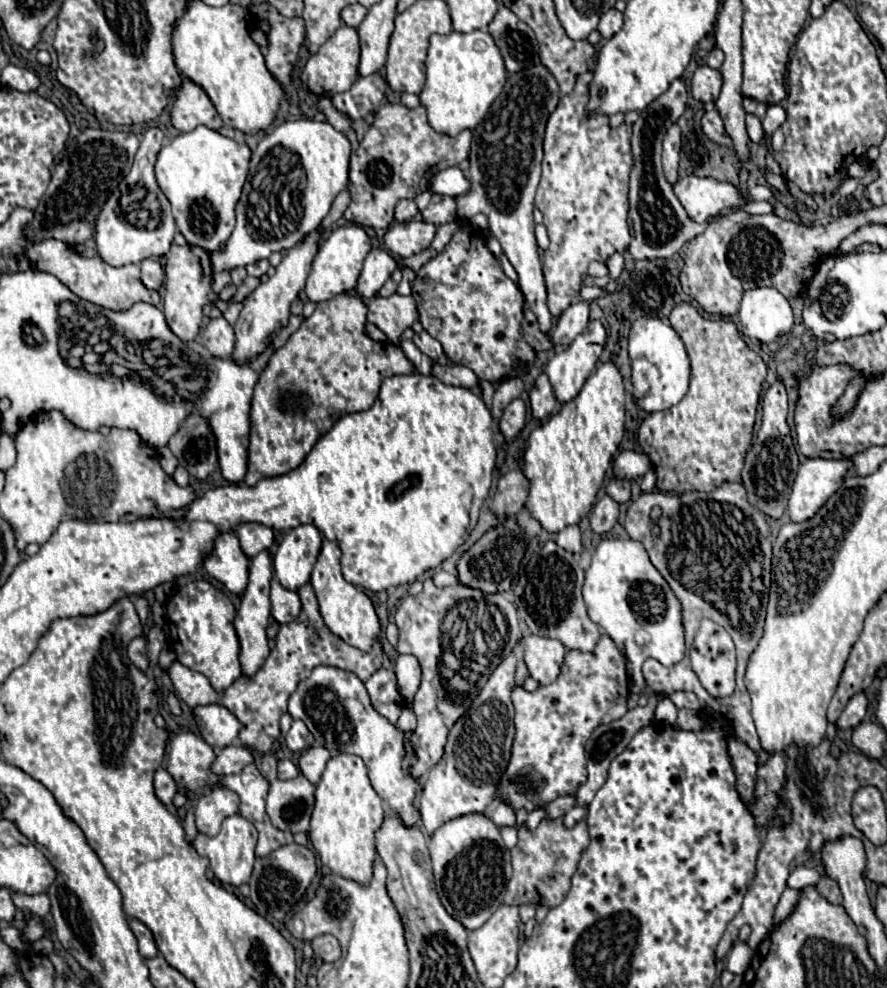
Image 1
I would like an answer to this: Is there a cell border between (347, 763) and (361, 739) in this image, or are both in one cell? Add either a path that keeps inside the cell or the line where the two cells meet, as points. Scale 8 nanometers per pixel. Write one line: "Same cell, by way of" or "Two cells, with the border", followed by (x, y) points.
Two cells, with the border (332, 755), (354, 754), (363, 759), (368, 770), (369, 780), (375, 792), (386, 802), (388, 812)

